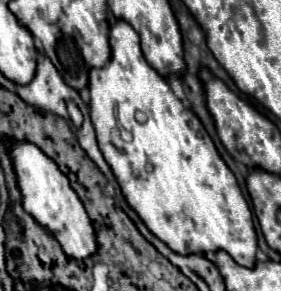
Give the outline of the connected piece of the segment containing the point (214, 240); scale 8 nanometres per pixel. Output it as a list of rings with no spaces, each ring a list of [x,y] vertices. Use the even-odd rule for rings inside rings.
[[[116,20],[116,24],[110,28],[110,46],[112,60],[102,68],[90,70],[90,116],[104,160],[112,168],[126,202],[142,218],[146,228],[176,254],[206,254],[224,250],[238,264],[254,266],[258,240],[252,212],[234,174],[220,158],[212,138],[196,114],[184,110],[166,78],[162,78],[146,62],[140,50],[140,36],[128,22]],[[120,124],[132,134],[132,142],[124,142],[120,138]]]

